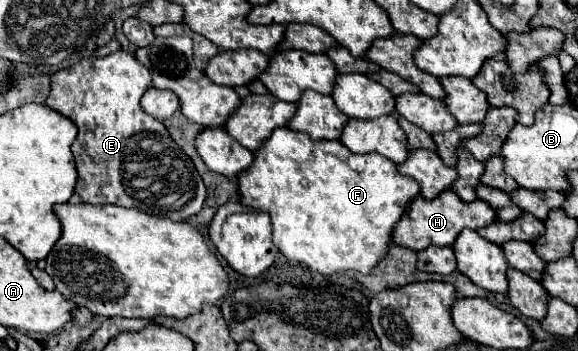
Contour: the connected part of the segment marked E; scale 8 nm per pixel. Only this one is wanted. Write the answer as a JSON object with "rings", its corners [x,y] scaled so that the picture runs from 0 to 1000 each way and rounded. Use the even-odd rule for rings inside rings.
{"rings":[[[202,142],[178,165],[161,160],[95,205],[88,217],[81,296],[126,342],[137,365],[123,433],[137,490],[130,547],[144,575],[206,581],[313,632],[348,598],[355,530],[330,450],[299,405],[289,359],[244,308],[240,285],[261,245],[258,194],[247,188],[234,154]],[[268,519],[292,530],[292,541],[285,541],[285,558],[292,558],[289,587],[268,587],[272,564],[261,541]]]}

